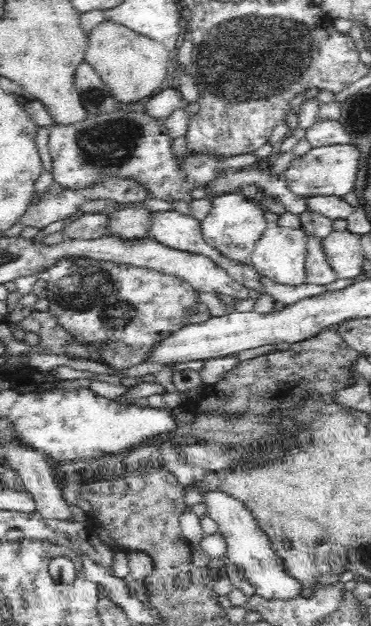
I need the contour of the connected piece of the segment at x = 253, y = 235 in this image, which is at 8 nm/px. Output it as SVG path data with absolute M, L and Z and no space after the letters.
M239 192L229 193L212 201L212 209L201 222L203 237L212 247L239 263L249 264L256 243L268 227L265 211L259 203L246 200Z

